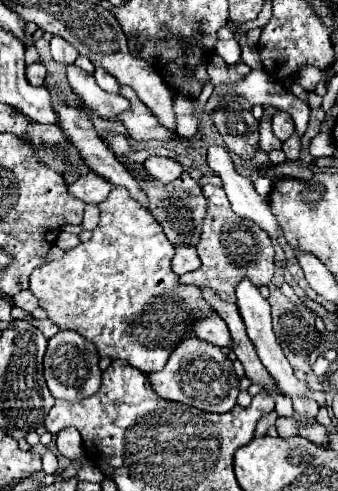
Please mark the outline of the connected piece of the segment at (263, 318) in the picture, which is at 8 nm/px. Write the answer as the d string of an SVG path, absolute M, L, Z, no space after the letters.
M242 278L242 280L238 282L238 286L236 286L236 298L238 298L236 306L238 306L238 310L240 310L240 316L242 316L244 324L246 324L248 338L254 342L254 346L256 346L256 350L258 350L258 358L262 360L264 368L266 368L266 370L270 372L270 376L274 378L276 388L282 390L284 396L288 396L288 398L292 398L292 400L294 400L294 398L304 398L304 400L306 400L308 394L310 394L310 386L308 386L304 380L298 380L298 378L294 376L290 362L286 360L286 356L284 356L280 344L276 342L276 336L274 336L274 332L272 332L272 322L270 322L270 304L268 304L268 300L258 292L258 288L256 288L248 278Z

